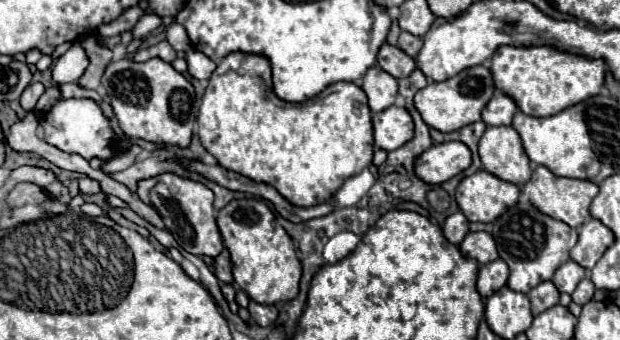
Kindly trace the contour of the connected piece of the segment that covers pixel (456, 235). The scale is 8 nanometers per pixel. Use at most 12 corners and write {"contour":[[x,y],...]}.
{"contour":[[454,212],[442,224],[444,238],[460,244],[468,230],[462,212]]}

